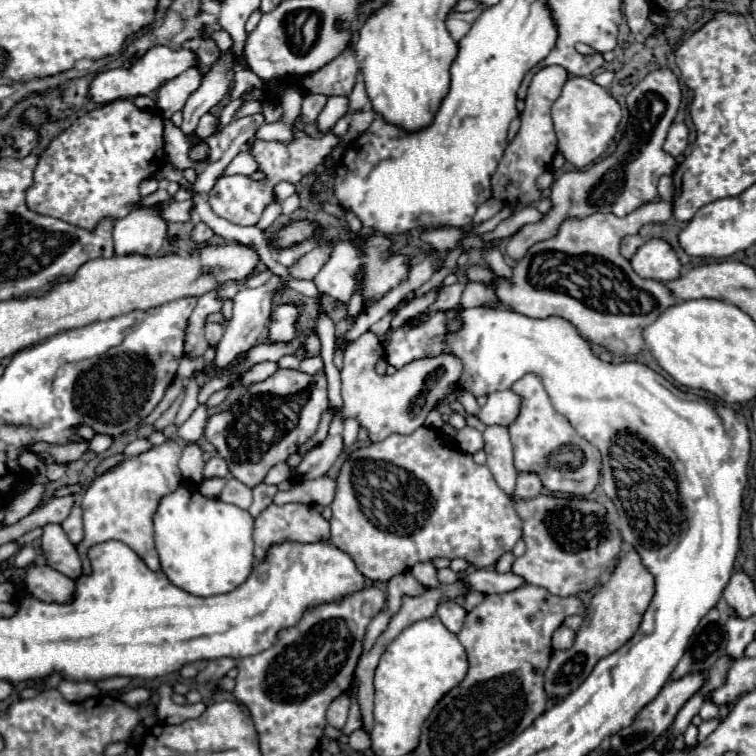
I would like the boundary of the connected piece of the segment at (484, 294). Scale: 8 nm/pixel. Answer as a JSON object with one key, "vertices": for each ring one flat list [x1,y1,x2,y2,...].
{"vertices":[[466,283,464,295,462,295,462,303,460,307,478,307,484,303,498,303,494,289,490,285,482,285,482,283]]}

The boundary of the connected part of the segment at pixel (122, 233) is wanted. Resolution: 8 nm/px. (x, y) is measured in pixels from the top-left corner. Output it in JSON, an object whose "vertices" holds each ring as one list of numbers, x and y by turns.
{"vertices":[[136,207,114,225,116,255,156,255,166,241,166,221,158,209]]}

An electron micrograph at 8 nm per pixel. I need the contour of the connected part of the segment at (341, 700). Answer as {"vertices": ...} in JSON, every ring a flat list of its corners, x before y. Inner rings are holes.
{"vertices":[[340,695,336,697,330,707,328,707,328,713,326,713,326,719,328,719,328,725,336,727,336,729,342,729,346,719,348,719,348,707,350,707,350,699,348,695]]}

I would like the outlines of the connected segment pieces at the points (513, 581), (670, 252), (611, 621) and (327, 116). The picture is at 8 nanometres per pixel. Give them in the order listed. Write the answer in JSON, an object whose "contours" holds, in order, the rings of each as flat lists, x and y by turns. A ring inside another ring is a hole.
{"contours":[[[472,569,464,575,464,579,468,581,470,591,480,591,484,595,508,593,526,583,516,573,496,573,494,569]],[[664,239,646,241,636,251,636,255,632,255,630,263,640,277,658,279,658,281,678,279,680,271,682,271,682,265,678,261,676,251]],[[630,551,620,557,618,567,610,573,608,583,600,587,600,591,592,597,592,603,586,611,586,619,582,627,576,631,576,641,566,651,554,651,550,659,550,667,546,669,544,689,550,697,564,697,572,693,584,679,590,675,592,667,606,655,620,649,640,627,642,615,648,609,654,595,654,579,652,573,640,563,640,555]],[[330,97,324,111,318,117,318,127,322,133,330,131,332,125,348,113,348,97]]]}

